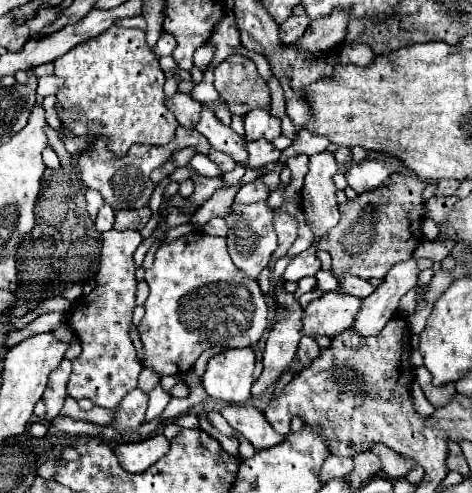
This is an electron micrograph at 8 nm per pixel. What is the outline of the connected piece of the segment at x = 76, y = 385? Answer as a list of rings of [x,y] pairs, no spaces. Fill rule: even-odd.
[[[110,229],[102,233],[102,237],[102,259],[96,275],[96,287],[90,295],[76,299],[72,303],[72,313],[64,315],[64,323],[70,325],[82,345],[82,353],[72,359],[68,395],[74,399],[90,399],[98,407],[114,409],[128,391],[136,389],[138,375],[142,371],[142,363],[138,361],[136,349],[128,335],[132,311],[136,307],[136,265],[132,255],[142,243],[142,235],[138,231]],[[82,377],[86,381],[82,381]]]

